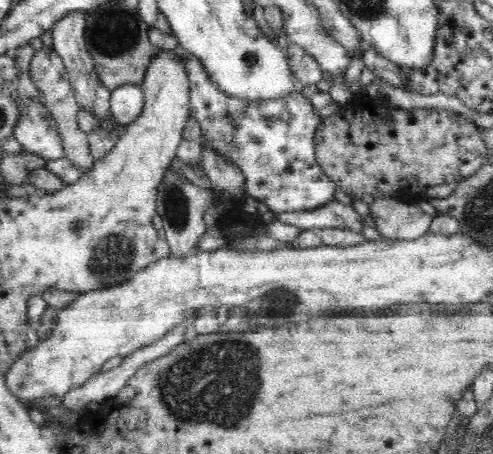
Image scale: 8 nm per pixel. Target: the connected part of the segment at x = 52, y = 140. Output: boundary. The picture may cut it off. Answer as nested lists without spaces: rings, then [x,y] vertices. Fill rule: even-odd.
[[[18,97],[18,122],[13,135],[26,152],[44,160],[64,157],[64,143],[47,106],[37,98]]]

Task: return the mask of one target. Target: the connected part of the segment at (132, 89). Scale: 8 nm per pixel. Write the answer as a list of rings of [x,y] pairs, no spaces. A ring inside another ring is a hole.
[[[140,84],[120,86],[111,92],[109,110],[117,123],[126,126],[142,112],[144,100]]]

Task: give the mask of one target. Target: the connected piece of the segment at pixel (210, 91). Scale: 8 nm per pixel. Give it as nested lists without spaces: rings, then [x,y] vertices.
[[[181,45],[175,49],[175,54],[183,60],[184,69],[192,92],[190,94],[190,115],[200,123],[202,135],[199,142],[201,147],[210,147],[217,154],[238,166],[245,176],[245,186],[248,195],[263,201],[272,213],[312,210],[324,206],[326,202],[335,200],[337,186],[320,169],[315,158],[315,132],[321,125],[321,118],[314,113],[310,98],[304,98],[294,92],[285,98],[262,102],[242,101],[242,99],[228,97],[216,89],[212,83],[204,64],[200,59],[188,53]]]

